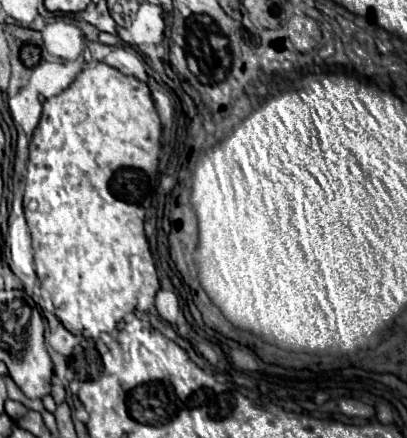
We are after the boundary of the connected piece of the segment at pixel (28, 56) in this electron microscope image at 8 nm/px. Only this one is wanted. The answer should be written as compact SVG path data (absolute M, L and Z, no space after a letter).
M24 42L20 48L20 60L24 66L34 66L40 62L40 48L32 42Z

